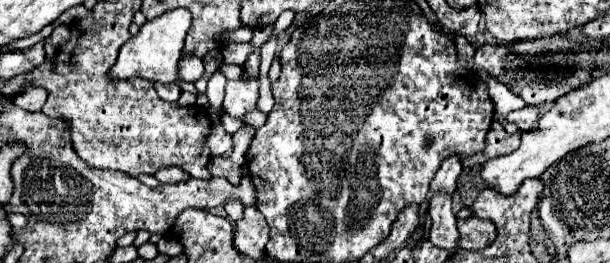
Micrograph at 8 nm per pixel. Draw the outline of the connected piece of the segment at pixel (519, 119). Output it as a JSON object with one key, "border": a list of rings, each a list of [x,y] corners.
{"border":[[[527,106],[523,110],[515,110],[515,112],[509,112],[505,116],[507,122],[515,124],[519,128],[519,132],[527,132],[533,128],[533,124],[537,122],[537,108],[535,106]]]}

